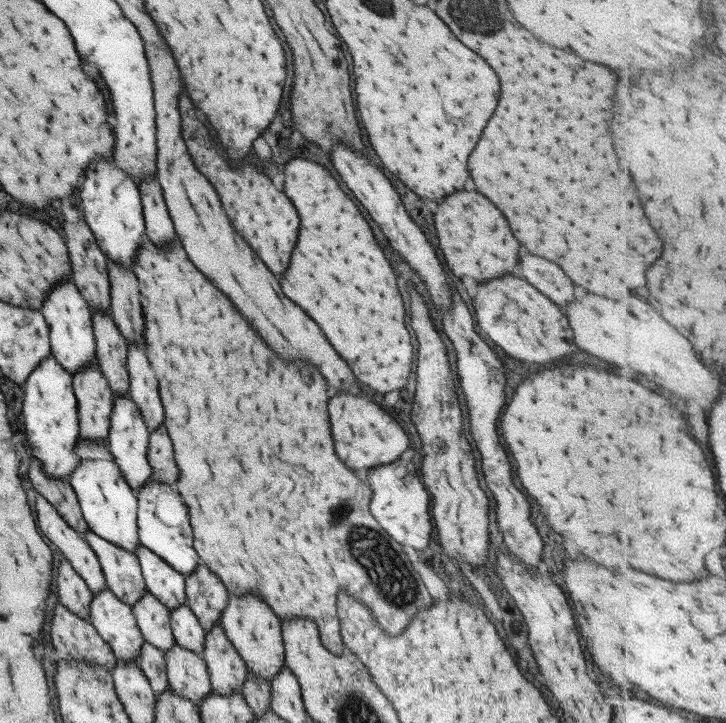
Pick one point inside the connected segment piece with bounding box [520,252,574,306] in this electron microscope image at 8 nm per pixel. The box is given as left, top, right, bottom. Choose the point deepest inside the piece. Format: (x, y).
(546, 276)

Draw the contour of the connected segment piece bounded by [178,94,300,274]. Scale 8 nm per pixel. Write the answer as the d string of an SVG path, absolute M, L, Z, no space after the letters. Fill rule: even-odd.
M180 94L178 97L178 110L181 114L182 138L186 143L188 154L198 172L210 181L218 193L232 226L248 242L248 246L254 252L258 252L258 256L274 274L284 274L290 264L290 254L296 246L296 236L300 228L298 226L300 218L294 204L286 198L284 192L276 190L272 186L272 180L266 174L262 174L258 168L254 166L232 168L226 164L226 160L220 158L218 146L216 142L212 142L212 136L208 134L208 128L204 124L204 118L198 116L194 104L186 94Z

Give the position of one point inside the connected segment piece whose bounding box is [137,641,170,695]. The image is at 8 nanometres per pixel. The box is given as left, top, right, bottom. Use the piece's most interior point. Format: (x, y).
(152, 660)

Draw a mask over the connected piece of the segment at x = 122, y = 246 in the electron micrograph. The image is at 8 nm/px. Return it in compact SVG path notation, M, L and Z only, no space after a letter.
M96 160L90 164L80 190L84 219L105 257L124 268L131 268L145 236L145 220L139 187L114 162Z

